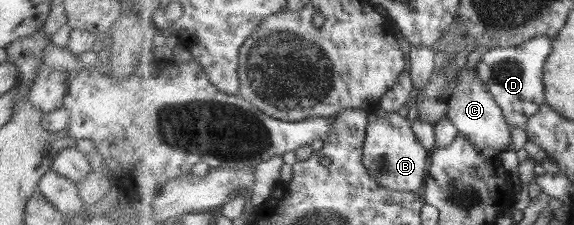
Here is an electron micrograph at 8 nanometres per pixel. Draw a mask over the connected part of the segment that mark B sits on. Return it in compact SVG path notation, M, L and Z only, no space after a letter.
M383 107L370 109L363 164L382 186L396 191L422 191L425 185L430 151L421 144L413 130L413 122Z

